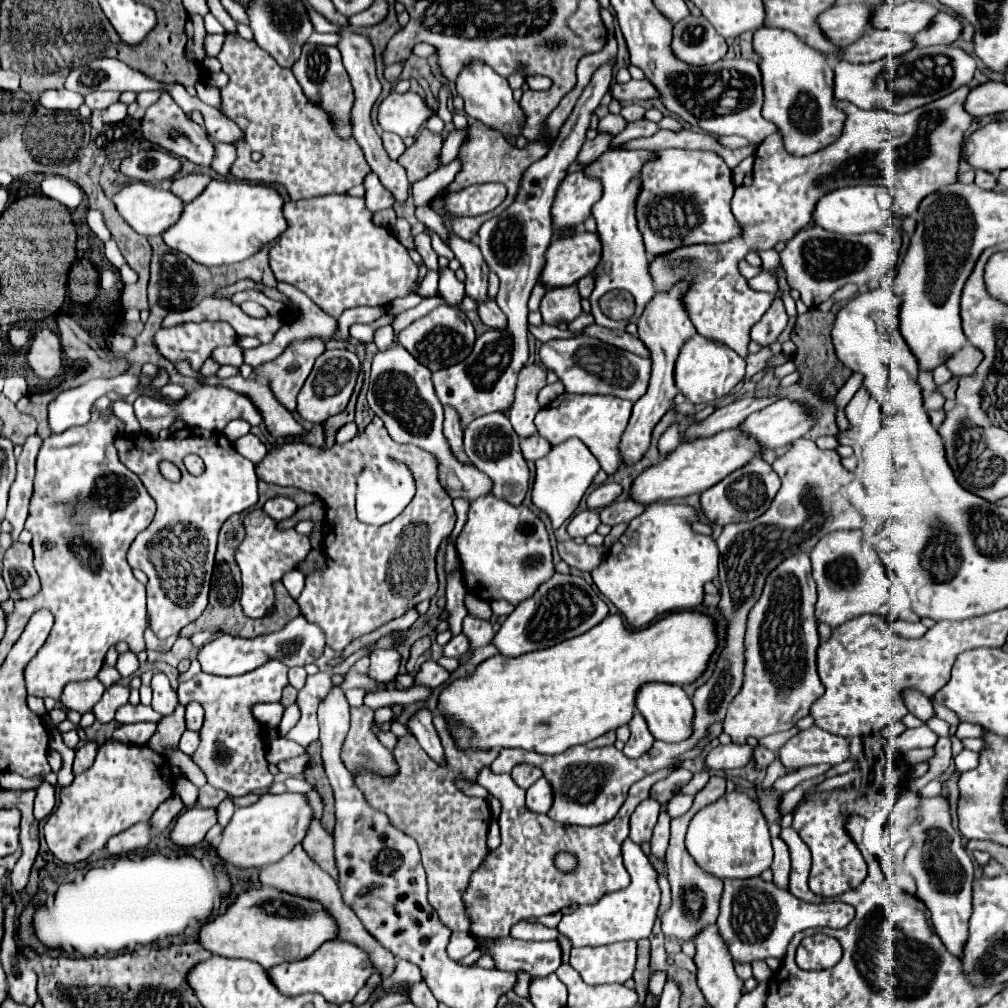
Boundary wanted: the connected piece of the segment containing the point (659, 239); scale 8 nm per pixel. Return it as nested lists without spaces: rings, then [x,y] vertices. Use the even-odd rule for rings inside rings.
[[[671,148],[671,150],[659,150],[657,156],[659,158],[655,162],[645,164],[641,172],[643,188],[637,198],[639,230],[643,232],[643,240],[645,240],[645,248],[649,256],[671,252],[679,246],[689,246],[689,244],[721,244],[741,232],[729,206],[733,198],[733,190],[735,190],[731,170],[717,154]]]

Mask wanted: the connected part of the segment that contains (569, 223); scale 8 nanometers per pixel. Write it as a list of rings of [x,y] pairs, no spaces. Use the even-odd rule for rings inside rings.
[[[571,172],[565,176],[563,184],[555,194],[555,204],[551,206],[551,218],[555,232],[575,230],[591,216],[593,204],[601,196],[601,182],[587,178],[583,172]]]

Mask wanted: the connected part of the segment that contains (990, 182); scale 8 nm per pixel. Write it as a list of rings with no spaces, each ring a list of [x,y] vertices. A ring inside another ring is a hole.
[[[975,170],[975,184],[977,184],[979,188],[983,188],[983,190],[993,190],[995,184],[997,184],[997,180],[995,180],[995,176],[989,174],[989,172]]]

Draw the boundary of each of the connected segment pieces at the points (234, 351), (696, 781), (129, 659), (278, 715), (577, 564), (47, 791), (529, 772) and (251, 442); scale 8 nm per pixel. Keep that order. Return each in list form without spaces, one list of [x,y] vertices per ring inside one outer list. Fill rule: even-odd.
[[[239,344],[231,346],[221,346],[213,352],[213,358],[219,364],[231,364],[231,366],[241,366],[243,364],[243,348]]]
[[[703,770],[703,772],[697,772],[697,774],[693,776],[693,780],[679,790],[679,794],[695,796],[695,794],[707,784],[707,780],[709,780],[709,772],[705,772],[705,770]]]
[[[125,652],[125,654],[119,654],[115,668],[119,670],[121,676],[133,676],[137,672],[137,668],[139,668],[139,660],[137,660],[137,656],[133,652]]]
[[[280,702],[256,704],[252,707],[255,718],[261,724],[267,724],[274,729],[279,725],[284,711],[285,708]]]
[[[573,540],[567,542],[557,542],[557,550],[561,560],[565,560],[571,568],[591,572],[605,556],[607,550],[605,546],[589,546],[589,544],[577,544]]]
[[[43,782],[39,788],[37,788],[37,796],[35,796],[35,818],[41,822],[43,818],[47,818],[53,808],[55,808],[57,800],[55,800],[55,788],[47,782]]]
[[[519,764],[519,766],[513,768],[511,776],[513,776],[513,780],[515,780],[521,788],[527,790],[531,784],[535,784],[535,782],[543,776],[543,772],[541,772],[541,768],[535,768],[535,766],[531,766],[531,764]]]
[[[247,434],[247,436],[239,438],[239,440],[235,442],[235,450],[237,450],[241,456],[249,458],[251,462],[259,462],[259,460],[263,460],[263,456],[267,454],[267,448],[265,448],[265,446],[261,444],[261,440],[259,440],[257,436],[253,436],[253,434]]]

